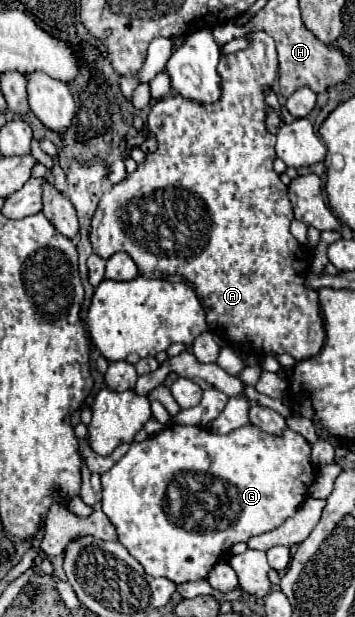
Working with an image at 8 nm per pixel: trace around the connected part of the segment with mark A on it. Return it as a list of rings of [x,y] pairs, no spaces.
[[[259,31],[259,33],[251,33],[247,35],[251,39],[251,47],[245,51],[237,51],[231,55],[221,55],[219,61],[219,75],[223,81],[223,97],[221,101],[217,101],[215,105],[195,105],[195,101],[187,101],[185,97],[179,95],[169,95],[161,101],[157,101],[153,105],[153,109],[147,115],[147,129],[155,135],[157,139],[157,149],[153,153],[147,153],[145,161],[137,165],[137,169],[127,175],[121,183],[113,185],[111,191],[107,191],[101,201],[99,207],[95,211],[95,217],[91,221],[91,245],[93,251],[99,253],[101,257],[111,257],[115,253],[127,253],[139,267],[139,275],[147,277],[147,279],[163,279],[167,275],[183,275],[187,281],[193,283],[195,287],[195,295],[199,297],[201,305],[205,307],[207,313],[207,325],[211,331],[219,333],[227,345],[237,347],[241,353],[245,355],[261,355],[261,357],[275,357],[281,353],[289,353],[293,355],[297,361],[301,359],[309,359],[315,357],[323,343],[325,343],[325,325],[321,319],[321,309],[319,309],[319,301],[317,301],[317,291],[305,285],[305,275],[311,267],[311,257],[313,257],[313,249],[301,245],[289,231],[289,225],[293,221],[293,209],[287,197],[287,185],[279,179],[279,175],[273,169],[273,161],[275,161],[275,135],[271,135],[265,127],[265,119],[269,113],[269,105],[265,101],[267,89],[273,85],[275,77],[277,77],[277,51],[275,51],[275,41]]]

